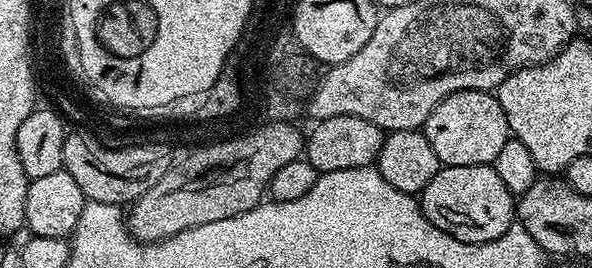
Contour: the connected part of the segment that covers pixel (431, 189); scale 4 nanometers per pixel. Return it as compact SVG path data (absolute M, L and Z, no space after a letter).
M491 164L482 166L441 167L434 178L430 178L424 191L419 193L420 209L438 230L446 230L458 242L481 244L502 238L516 220L516 200L510 190L498 178Z

